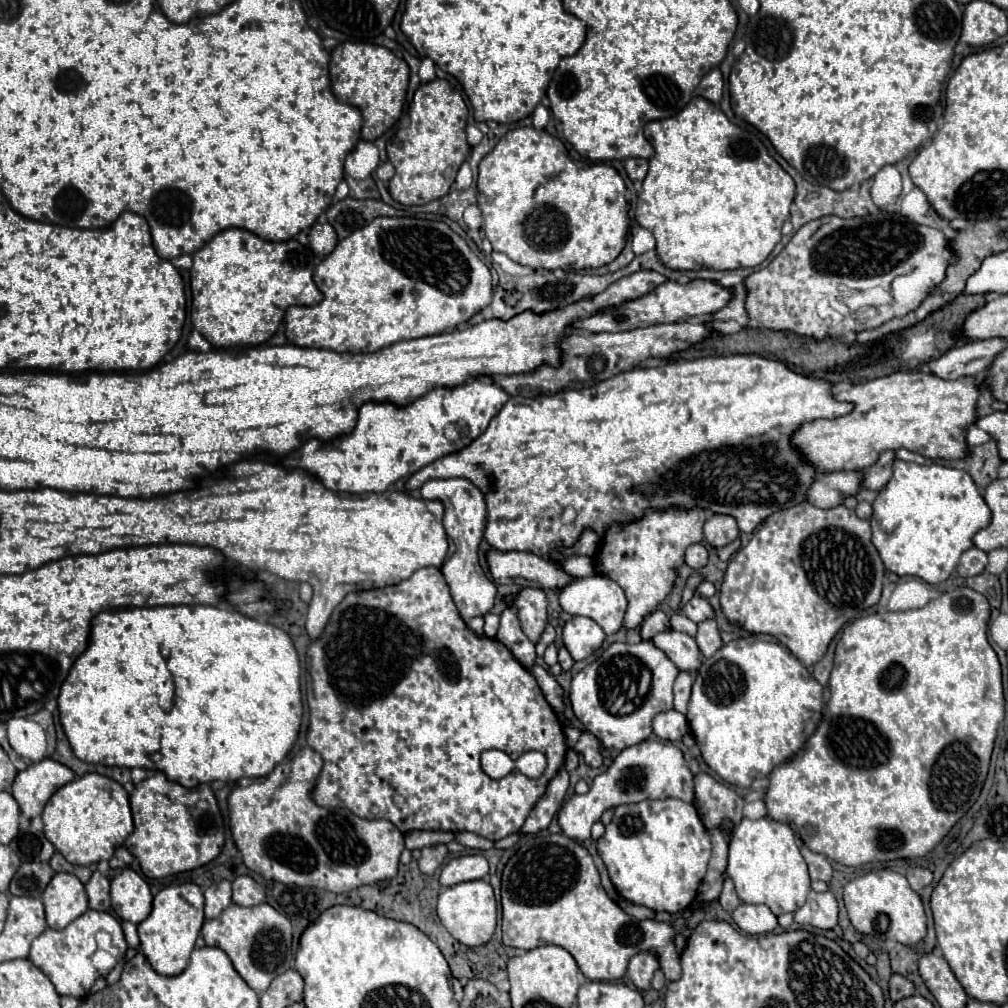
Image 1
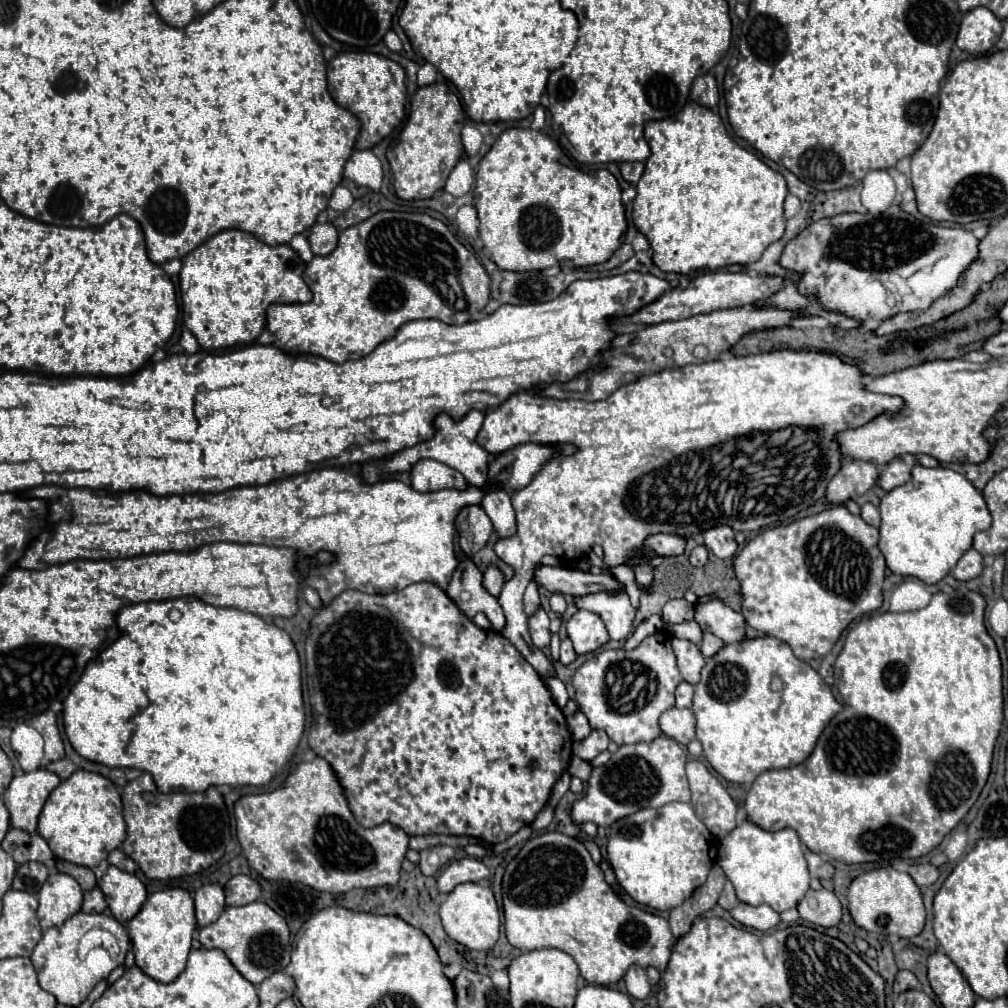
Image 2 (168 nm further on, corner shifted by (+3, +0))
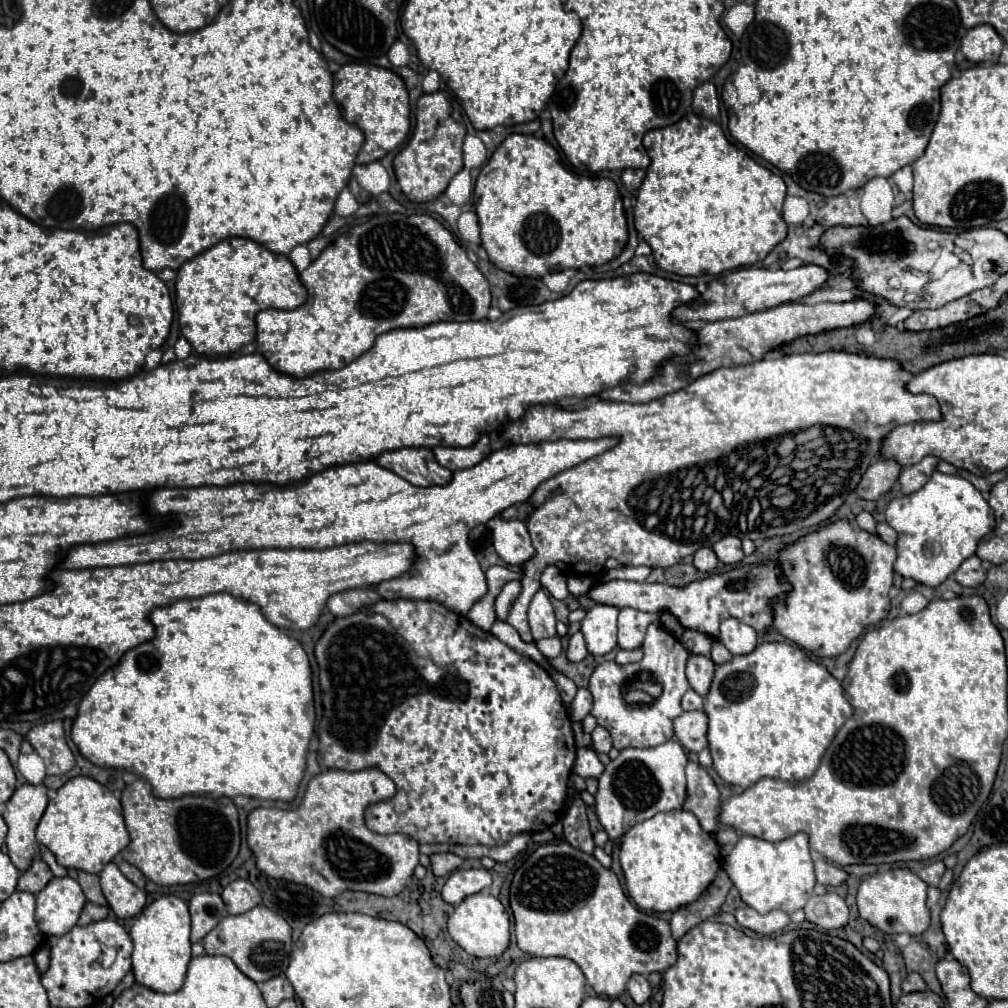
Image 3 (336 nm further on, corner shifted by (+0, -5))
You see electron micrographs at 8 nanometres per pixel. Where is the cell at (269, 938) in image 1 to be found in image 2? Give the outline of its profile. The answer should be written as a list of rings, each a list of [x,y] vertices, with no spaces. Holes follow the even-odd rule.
[[[259,900],[247,906],[225,908],[225,912],[219,916],[217,922],[199,928],[199,942],[203,944],[203,948],[223,950],[231,960],[231,964],[241,972],[241,976],[255,986],[259,986],[273,972],[285,970],[291,956],[287,922],[265,902]]]

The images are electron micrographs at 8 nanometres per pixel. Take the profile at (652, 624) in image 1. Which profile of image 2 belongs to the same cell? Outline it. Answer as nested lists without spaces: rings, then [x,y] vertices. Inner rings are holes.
[[[649,616],[649,618],[645,618],[643,622],[639,622],[639,626],[635,628],[635,632],[627,638],[627,642],[625,642],[625,650],[633,650],[633,648],[637,648],[647,636],[651,636],[653,632],[659,632],[659,630],[663,630],[665,628],[665,624],[663,624],[663,620],[661,620],[661,616]]]

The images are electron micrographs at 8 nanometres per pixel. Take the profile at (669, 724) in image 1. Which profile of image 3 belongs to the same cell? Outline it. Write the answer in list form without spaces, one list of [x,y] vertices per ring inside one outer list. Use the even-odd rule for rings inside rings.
[[[704,711],[682,713],[674,719],[674,731],[678,741],[692,753],[700,753],[704,747],[708,747],[708,717]]]

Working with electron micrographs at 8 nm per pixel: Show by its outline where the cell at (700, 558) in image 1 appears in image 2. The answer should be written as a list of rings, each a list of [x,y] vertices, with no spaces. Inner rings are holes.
[[[695,546],[689,554],[689,562],[693,566],[705,566],[707,564],[707,548],[705,546]]]

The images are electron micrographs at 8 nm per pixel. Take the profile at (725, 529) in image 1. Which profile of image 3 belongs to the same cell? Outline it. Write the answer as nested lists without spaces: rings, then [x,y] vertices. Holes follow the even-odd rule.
[[[732,535],[720,539],[712,549],[714,549],[714,553],[718,555],[718,561],[720,561],[722,565],[738,565],[738,563],[744,559],[740,539],[738,539],[738,537],[732,537]]]

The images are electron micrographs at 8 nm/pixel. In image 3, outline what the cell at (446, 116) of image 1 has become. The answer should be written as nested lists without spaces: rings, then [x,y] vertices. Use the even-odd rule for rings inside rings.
[[[436,91],[430,95],[422,95],[416,103],[416,127],[414,133],[408,141],[408,145],[394,157],[394,173],[396,179],[400,183],[402,193],[416,203],[424,203],[424,201],[432,201],[436,199],[440,193],[444,193],[444,189],[448,187],[448,181],[462,169],[462,143],[466,137],[466,127],[462,123],[462,111],[460,105],[456,101],[450,101],[450,97],[446,97],[444,91]]]

